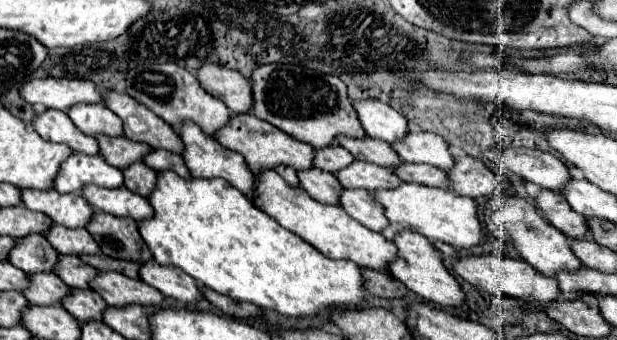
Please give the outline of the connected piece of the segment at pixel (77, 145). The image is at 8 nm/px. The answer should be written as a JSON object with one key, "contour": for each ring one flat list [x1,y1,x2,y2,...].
{"contour":[[44,110,42,114,36,114,32,118,32,128,50,142,60,142,70,146,76,152,82,154,98,154,98,142,86,134,82,134,72,120,66,116,66,112,60,110]]}

